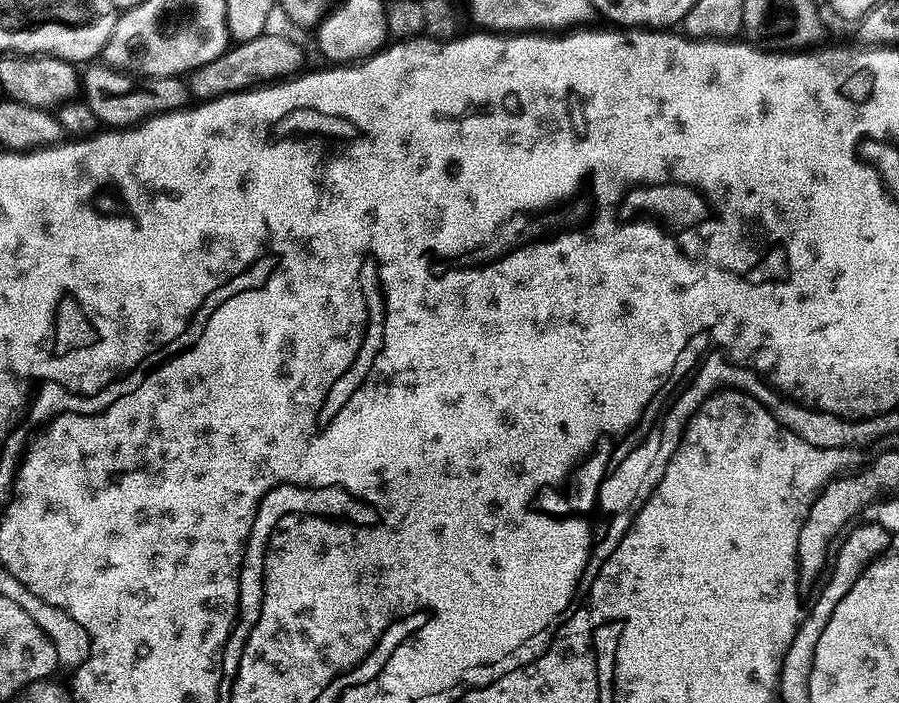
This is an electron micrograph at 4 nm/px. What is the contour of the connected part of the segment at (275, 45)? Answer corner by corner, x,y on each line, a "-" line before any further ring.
280,34
277,40
263,40
259,36
256,44
250,41
225,50
214,62
206,62
206,66
196,68
190,73
186,85
191,95
197,101
207,102
235,93
247,93
257,86
272,86
295,77
305,67
305,49
298,46
297,41
292,38
284,44
287,38
289,37
284,34

